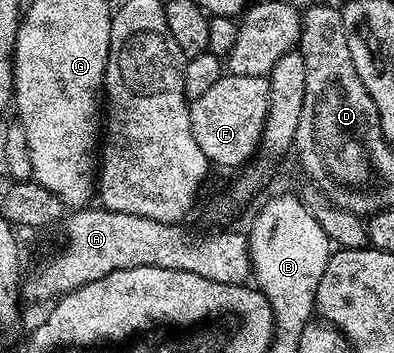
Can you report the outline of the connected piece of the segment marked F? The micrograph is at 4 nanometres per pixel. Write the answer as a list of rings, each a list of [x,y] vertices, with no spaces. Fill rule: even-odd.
[[[222,74],[215,86],[192,100],[191,134],[195,134],[195,142],[199,142],[199,150],[203,150],[210,165],[240,169],[254,159],[265,129],[268,105],[269,81],[264,76]]]

